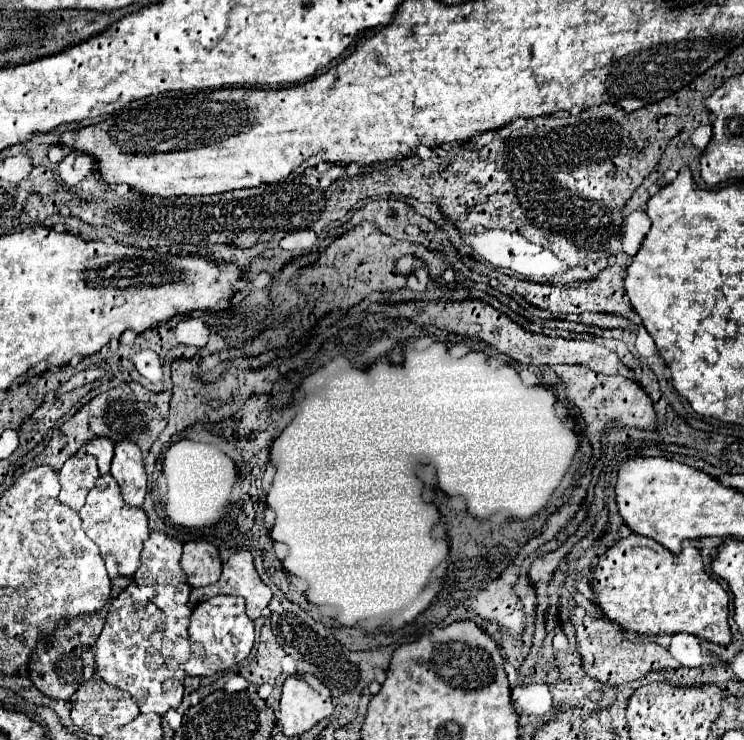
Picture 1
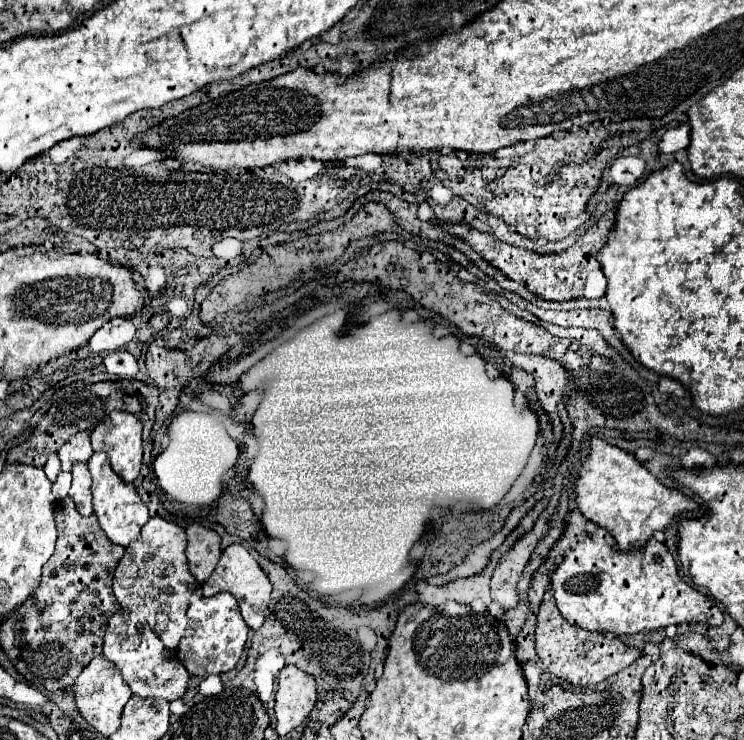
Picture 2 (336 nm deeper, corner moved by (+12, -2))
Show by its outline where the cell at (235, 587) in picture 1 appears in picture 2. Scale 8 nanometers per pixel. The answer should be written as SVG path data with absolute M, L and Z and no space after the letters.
M230 544L222 552L222 558L220 558L216 570L212 572L208 582L202 584L202 590L204 590L204 596L212 596L216 592L230 592L238 600L242 618L252 630L258 630L264 624L264 612L270 602L272 584L266 578L266 574L262 572L262 568L258 566L258 562L252 558L252 554L242 544Z

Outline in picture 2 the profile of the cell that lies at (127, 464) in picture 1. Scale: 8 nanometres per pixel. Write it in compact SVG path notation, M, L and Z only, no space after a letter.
M110 412L92 430L92 448L104 450L116 474L134 482L142 466L142 424L130 412Z

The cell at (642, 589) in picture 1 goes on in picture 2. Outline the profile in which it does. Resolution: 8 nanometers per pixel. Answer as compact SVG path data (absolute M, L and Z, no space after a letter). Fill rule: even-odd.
M598 528L596 532L586 534L584 540L578 542L576 548L564 556L562 564L552 572L550 584L554 590L556 606L566 622L570 622L572 626L578 626L584 630L596 630L602 634L620 636L620 634L650 632L656 628L666 628L670 624L682 624L682 622L690 622L690 624L700 622L700 624L708 624L708 626L720 626L724 620L722 610L716 604L716 600L694 590L692 586L688 586L678 576L676 562L674 562L672 554L668 552L668 548L664 544L656 542L654 538L650 538L646 548L642 548L638 552L620 552L616 548L616 540L610 536L610 532L604 528ZM656 554L662 556L660 564L654 560Z

